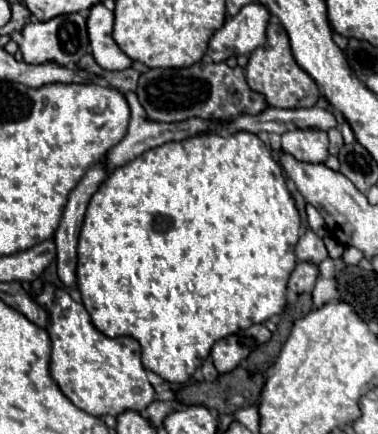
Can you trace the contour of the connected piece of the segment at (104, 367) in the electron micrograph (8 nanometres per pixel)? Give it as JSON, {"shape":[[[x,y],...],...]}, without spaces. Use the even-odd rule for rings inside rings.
{"shape":[[[44,283],[42,291],[34,297],[34,301],[48,313],[48,325],[46,331],[50,335],[50,349],[52,349],[52,357],[50,357],[50,375],[56,381],[56,385],[60,387],[60,391],[82,411],[96,415],[96,417],[104,417],[104,415],[118,415],[126,409],[134,409],[134,411],[144,411],[152,401],[154,401],[154,389],[150,385],[150,381],[146,379],[146,369],[142,367],[140,361],[140,343],[132,337],[116,337],[110,339],[106,335],[102,335],[90,321],[88,311],[84,309],[82,303],[74,301],[64,289],[56,287],[54,283]],[[134,387],[140,389],[140,393],[134,393]]]}

